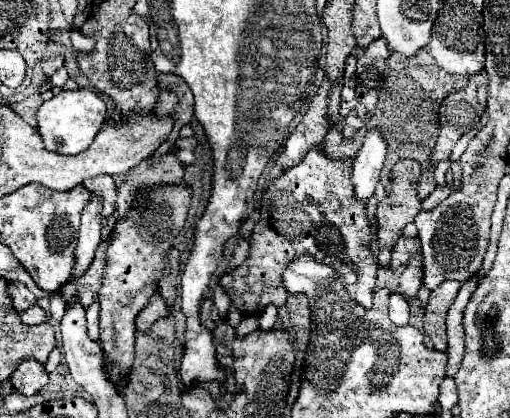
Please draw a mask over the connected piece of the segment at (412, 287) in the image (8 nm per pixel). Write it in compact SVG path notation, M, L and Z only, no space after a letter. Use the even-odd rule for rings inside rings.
M416 251L416 255L412 255L412 261L408 261L400 275L400 289L408 299L414 299L420 285L422 285L422 253Z

